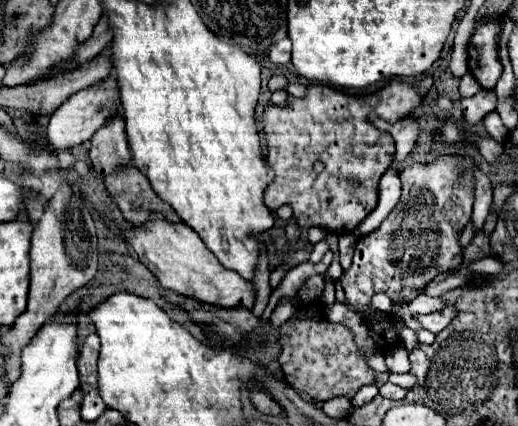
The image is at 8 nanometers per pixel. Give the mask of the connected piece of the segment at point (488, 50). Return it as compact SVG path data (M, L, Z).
M491 18L477 26L475 34L469 42L469 70L481 84L481 88L495 88L499 76L501 76L501 62L497 56L497 42L501 20Z

